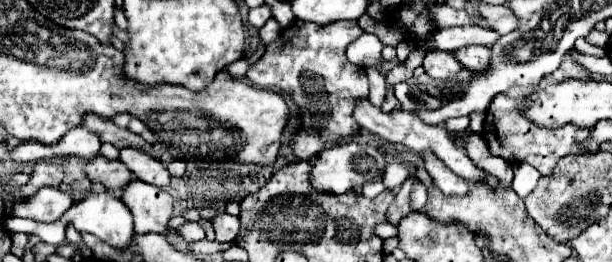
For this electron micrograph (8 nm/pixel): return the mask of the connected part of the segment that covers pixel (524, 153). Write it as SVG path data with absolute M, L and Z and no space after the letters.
M569 53L563 57L559 69L555 73L549 73L545 75L545 79L541 79L541 83L533 85L533 87L515 87L515 89L509 89L505 93L499 93L489 109L485 111L485 125L483 125L483 137L487 141L487 147L491 151L491 155L495 157L501 157L505 159L507 163L511 165L519 165L519 163L529 163L533 165L535 169L539 169L541 175L551 175L553 169L557 167L559 159L563 159L565 155L571 155L571 153L579 153L579 155L585 155L589 153L585 149L585 141L589 141L591 137L591 131L589 129L581 129L581 127L559 127L559 129L545 129L545 127L537 127L531 119L525 119L523 111L521 111L521 103L525 103L525 99L541 89L541 87L547 87L547 85L555 85L555 83L561 83L561 81L567 81L567 79L585 79L585 81L591 81L591 73L581 65L577 63Z

